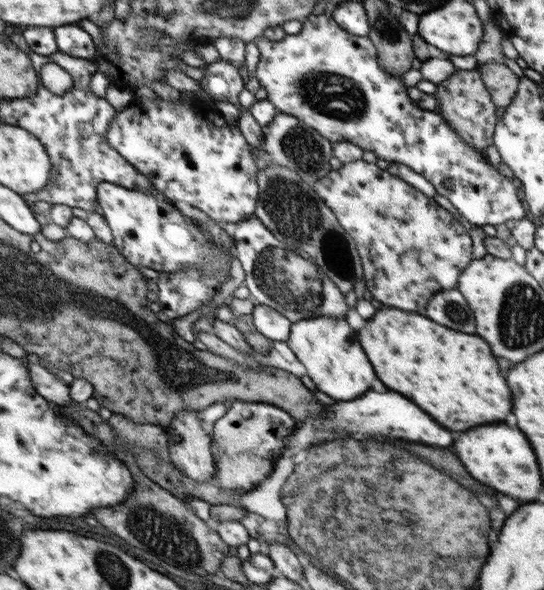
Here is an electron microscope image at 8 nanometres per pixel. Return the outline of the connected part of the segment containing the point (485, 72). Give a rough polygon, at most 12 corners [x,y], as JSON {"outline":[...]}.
{"outline":[[501,62],[475,69],[493,105],[505,107],[518,77]]}

